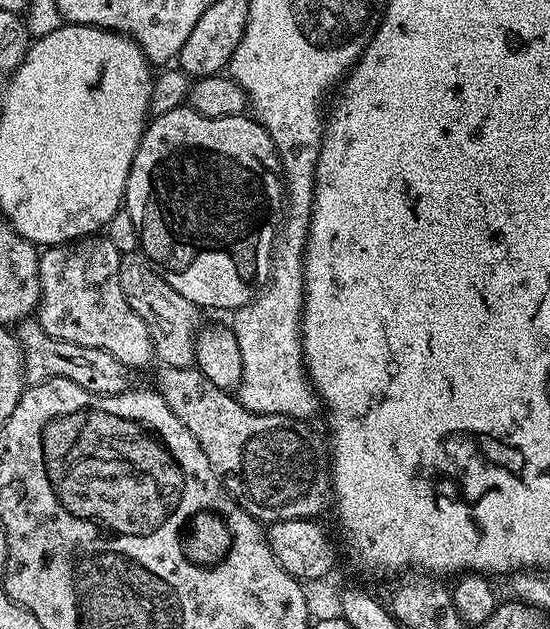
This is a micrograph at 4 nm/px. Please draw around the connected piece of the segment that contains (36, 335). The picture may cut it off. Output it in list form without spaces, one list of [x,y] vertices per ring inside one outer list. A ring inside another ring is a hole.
[[[35,318],[19,321],[17,335],[23,351],[23,370],[28,385],[39,384],[54,377],[71,379],[86,391],[95,392],[99,396],[116,396],[126,393],[129,388],[126,368],[128,365],[102,348],[74,345],[72,342],[50,337]]]

